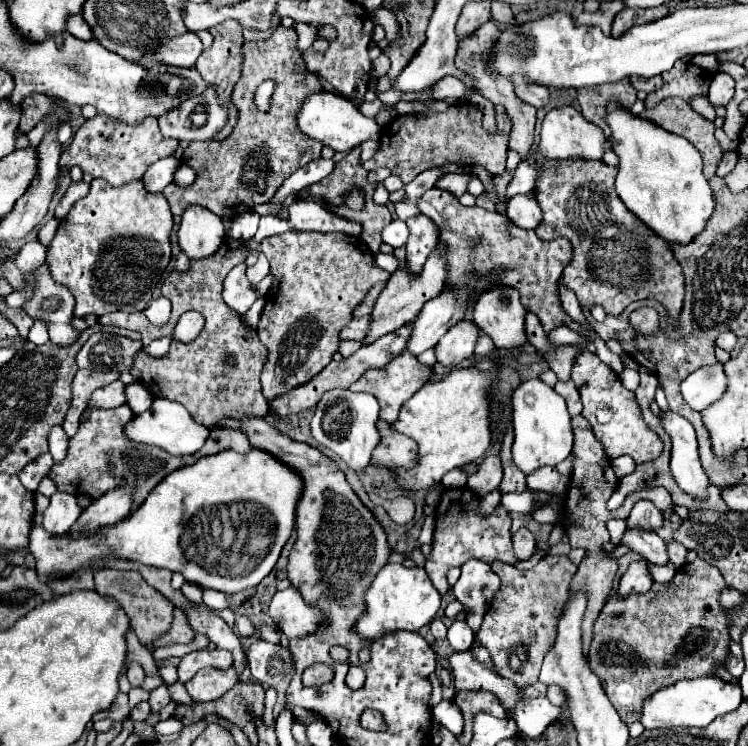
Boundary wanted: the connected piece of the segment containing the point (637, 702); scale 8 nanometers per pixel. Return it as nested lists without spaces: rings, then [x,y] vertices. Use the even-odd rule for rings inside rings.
[[[697,558],[695,562],[677,570],[675,578],[667,584],[653,584],[647,594],[633,594],[629,598],[611,598],[593,626],[593,642],[589,650],[589,666],[601,680],[601,686],[619,712],[621,720],[631,724],[639,720],[643,700],[653,692],[683,680],[683,678],[699,678],[711,676],[713,668],[725,664],[725,656],[729,652],[729,618],[723,614],[719,606],[719,592],[727,588],[721,572]]]

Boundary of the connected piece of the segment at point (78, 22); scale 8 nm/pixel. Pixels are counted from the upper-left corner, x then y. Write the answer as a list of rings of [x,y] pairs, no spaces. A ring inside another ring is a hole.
[[[75,14],[67,20],[67,32],[83,40],[93,40],[93,32],[89,30],[89,24],[81,18],[81,14]]]

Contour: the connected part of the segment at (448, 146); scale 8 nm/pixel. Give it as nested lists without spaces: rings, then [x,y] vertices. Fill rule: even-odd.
[[[465,102],[455,104],[447,112],[437,112],[429,116],[397,116],[395,122],[383,126],[383,130],[387,132],[383,132],[381,138],[387,138],[387,144],[381,146],[369,162],[365,162],[365,168],[373,170],[387,164],[393,168],[393,174],[401,176],[403,180],[409,178],[411,182],[423,170],[437,168],[447,162],[457,162],[463,166],[483,166],[491,176],[499,176],[505,172],[511,120],[507,114],[497,114],[497,132],[489,134],[487,130],[483,130],[481,118],[481,110],[469,104],[467,112]]]

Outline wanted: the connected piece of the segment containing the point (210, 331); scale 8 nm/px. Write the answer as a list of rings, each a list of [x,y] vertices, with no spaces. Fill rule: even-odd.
[[[227,238],[217,254],[211,258],[205,258],[203,262],[191,262],[191,270],[187,274],[181,272],[171,272],[163,286],[161,294],[171,300],[173,304],[173,314],[167,326],[157,328],[151,326],[151,322],[145,318],[143,312],[113,312],[97,318],[97,324],[101,326],[117,326],[117,328],[129,328],[129,330],[139,330],[143,336],[143,344],[149,344],[155,338],[169,336],[171,350],[169,358],[153,358],[153,356],[139,356],[135,360],[135,366],[131,374],[147,384],[153,390],[153,396],[163,396],[169,400],[175,400],[183,404],[193,420],[203,426],[211,426],[217,420],[223,418],[241,418],[245,414],[249,416],[267,416],[269,414],[269,404],[261,392],[261,370],[267,360],[265,346],[261,344],[259,336],[255,330],[249,330],[243,326],[241,316],[233,312],[221,298],[223,290],[223,280],[229,274],[229,270],[249,256],[249,246],[247,242],[241,240],[231,240]],[[195,310],[203,314],[205,318],[205,328],[203,332],[193,340],[193,342],[177,342],[173,338],[173,328],[179,320],[181,314]]]

